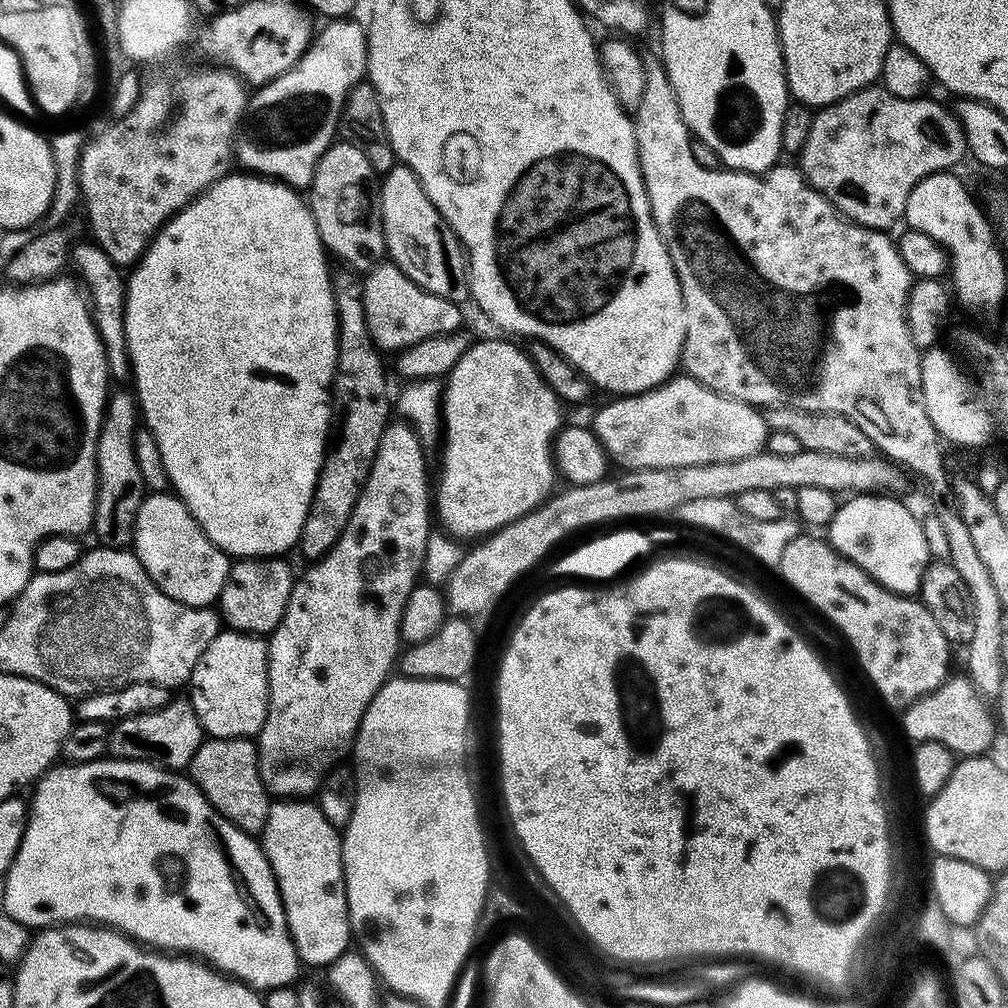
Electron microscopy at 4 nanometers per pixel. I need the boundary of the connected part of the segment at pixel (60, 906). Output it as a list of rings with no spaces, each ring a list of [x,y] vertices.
[[[101,758],[85,764],[64,762],[59,766],[49,768],[36,781],[31,792],[32,800],[30,799],[28,804],[28,821],[26,830],[22,834],[22,846],[18,846],[18,854],[10,870],[2,876],[4,880],[2,910],[7,916],[14,918],[29,930],[77,922],[114,928],[141,946],[147,946],[165,954],[187,954],[189,957],[199,958],[216,971],[223,972],[225,976],[231,976],[247,984],[249,988],[257,990],[287,988],[297,983],[296,975],[302,971],[302,965],[294,942],[288,933],[288,923],[280,901],[280,891],[276,885],[272,868],[264,856],[263,847],[248,833],[238,830],[238,826],[234,826],[225,816],[219,816],[187,775],[176,770],[159,768],[156,764],[150,764],[146,760]]]

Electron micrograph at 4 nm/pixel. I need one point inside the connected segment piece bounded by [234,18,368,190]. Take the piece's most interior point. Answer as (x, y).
(288, 123)

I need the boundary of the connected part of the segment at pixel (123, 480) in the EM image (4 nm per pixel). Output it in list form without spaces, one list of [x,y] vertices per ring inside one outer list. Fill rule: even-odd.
[[[113,391],[104,408],[104,421],[96,447],[96,505],[91,531],[105,548],[128,548],[136,534],[136,519],[146,489],[138,460],[134,458],[134,438],[138,427],[138,405],[131,391]]]

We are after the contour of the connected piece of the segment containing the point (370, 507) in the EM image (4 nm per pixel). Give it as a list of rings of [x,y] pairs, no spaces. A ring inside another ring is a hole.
[[[390,422],[382,434],[382,442],[378,442],[378,454],[374,458],[374,466],[370,466],[370,474],[364,483],[362,494],[350,514],[350,522],[346,522],[346,530],[342,530],[342,538],[321,560],[309,563],[304,573],[295,577],[290,590],[290,602],[286,602],[286,614],[282,614],[282,622],[267,637],[268,646],[268,713],[258,737],[260,753],[260,777],[265,788],[276,798],[308,798],[319,789],[324,777],[341,763],[344,755],[356,743],[356,733],[360,731],[360,723],[370,706],[370,702],[378,694],[378,690],[393,675],[398,653],[402,648],[400,623],[402,610],[406,606],[406,598],[415,590],[424,570],[426,546],[430,529],[428,529],[428,512],[430,516],[430,480],[428,484],[428,464],[424,461],[425,445],[420,436],[406,422]]]

